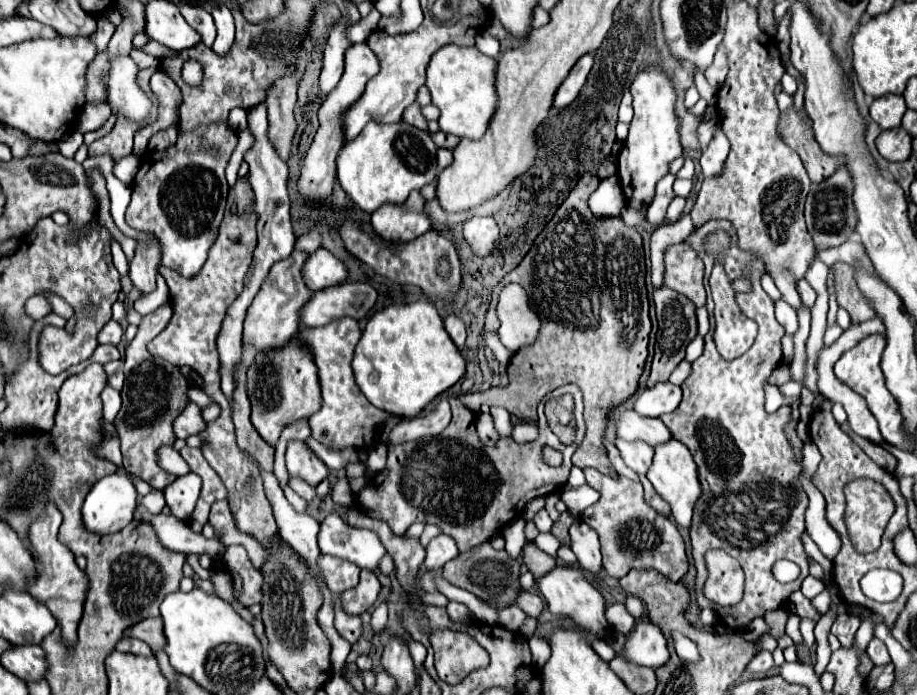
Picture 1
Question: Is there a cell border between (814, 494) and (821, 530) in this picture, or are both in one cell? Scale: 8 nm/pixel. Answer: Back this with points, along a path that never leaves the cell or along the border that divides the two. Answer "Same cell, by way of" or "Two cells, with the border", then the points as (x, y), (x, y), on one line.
Same cell, by way of (815, 512)

